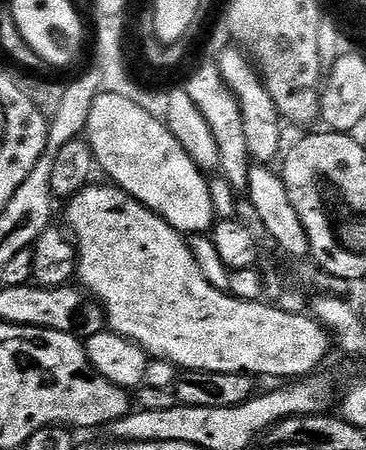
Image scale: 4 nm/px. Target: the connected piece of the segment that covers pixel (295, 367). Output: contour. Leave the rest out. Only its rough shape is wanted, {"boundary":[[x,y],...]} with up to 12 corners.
{"boundary":[[113,184],[65,203],[109,329],[183,371],[297,380],[332,335],[208,284]]}

